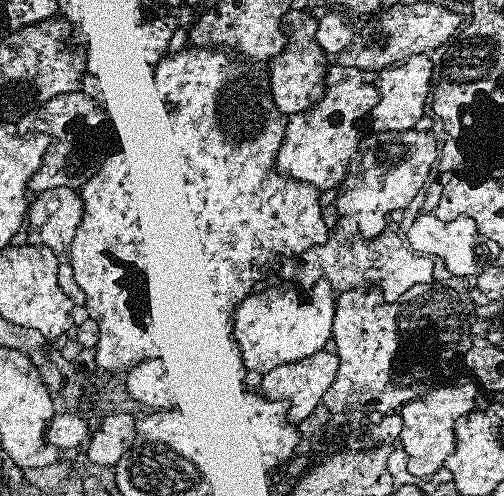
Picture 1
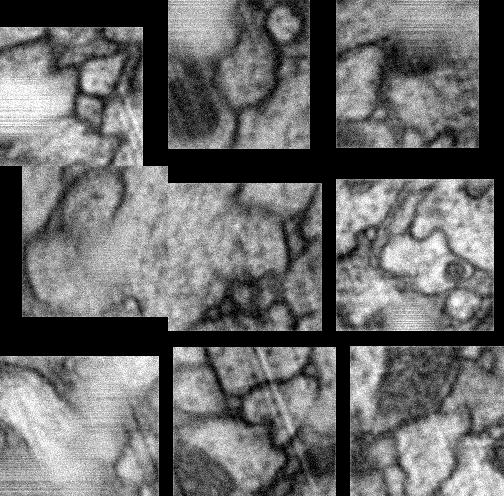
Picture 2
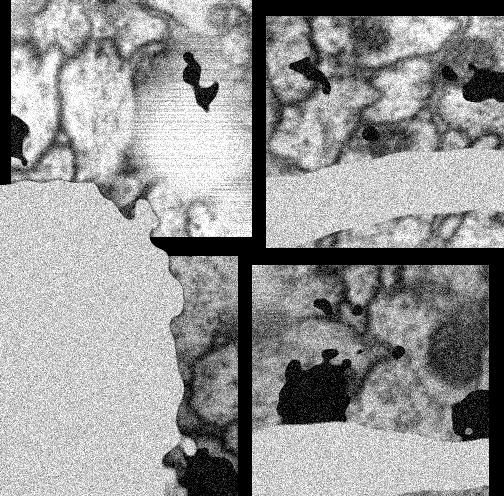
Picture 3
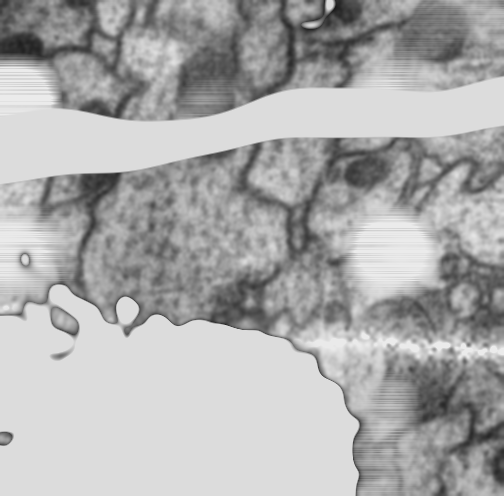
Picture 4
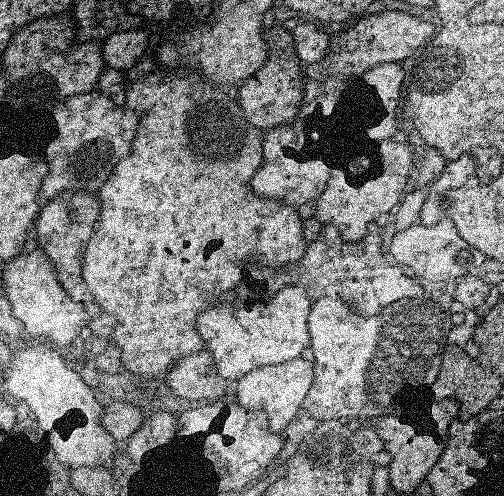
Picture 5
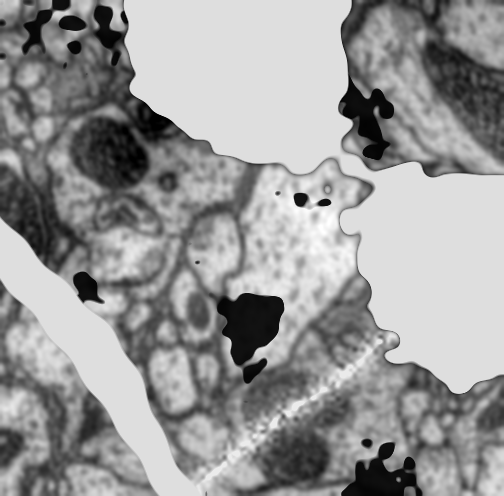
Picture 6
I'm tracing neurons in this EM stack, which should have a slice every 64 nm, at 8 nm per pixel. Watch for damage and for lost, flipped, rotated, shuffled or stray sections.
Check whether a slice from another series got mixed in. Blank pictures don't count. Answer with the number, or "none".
6

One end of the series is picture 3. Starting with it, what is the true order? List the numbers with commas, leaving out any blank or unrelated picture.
3, 4, 1, 2, 5

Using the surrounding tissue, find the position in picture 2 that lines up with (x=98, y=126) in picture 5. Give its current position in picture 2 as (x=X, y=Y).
(x=73, y=152)

